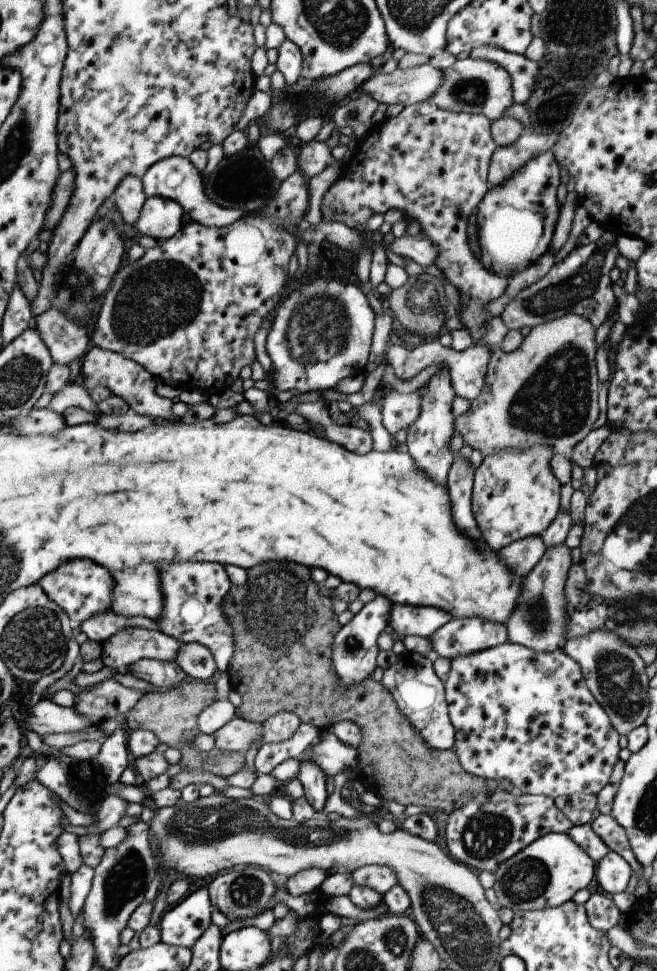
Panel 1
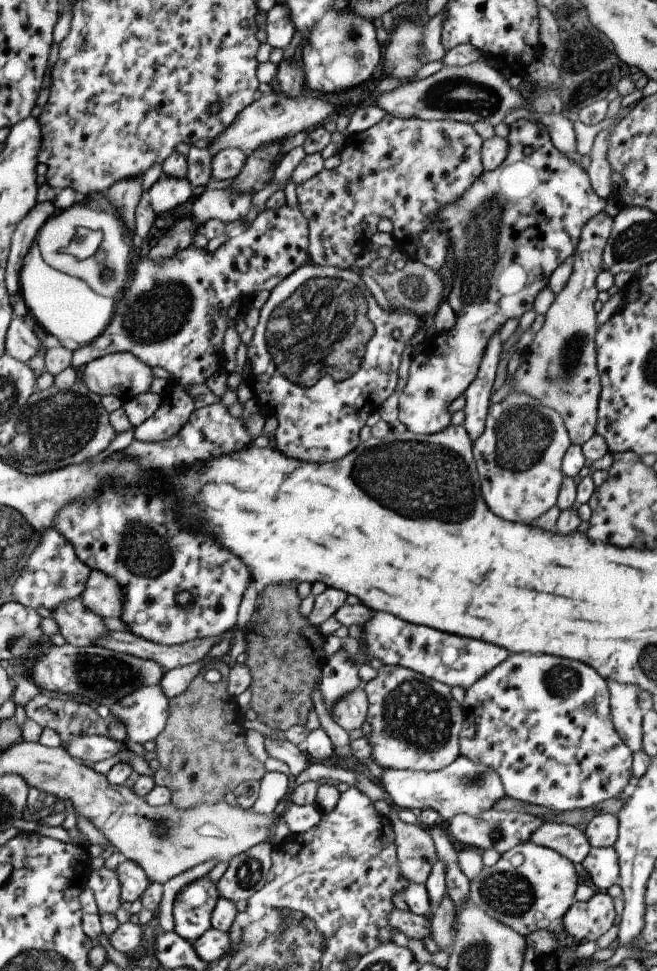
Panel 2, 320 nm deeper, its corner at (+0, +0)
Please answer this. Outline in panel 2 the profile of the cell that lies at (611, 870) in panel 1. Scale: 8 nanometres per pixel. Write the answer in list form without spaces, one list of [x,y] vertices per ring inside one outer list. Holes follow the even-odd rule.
[[[590,847],[588,855],[580,862],[583,870],[587,872],[589,880],[593,883],[594,888],[597,890],[605,890],[618,880],[618,864],[616,852],[612,847]]]

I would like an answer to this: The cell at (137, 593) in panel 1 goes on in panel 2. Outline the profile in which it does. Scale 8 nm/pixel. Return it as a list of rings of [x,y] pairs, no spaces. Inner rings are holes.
[[[93,571],[80,599],[89,611],[100,617],[122,618],[123,597],[123,584],[118,583],[116,578],[108,574]]]

